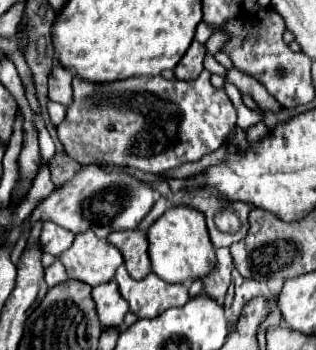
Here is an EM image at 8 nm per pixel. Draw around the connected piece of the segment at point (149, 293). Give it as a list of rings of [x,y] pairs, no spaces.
[[[120,265],[116,271],[116,281],[120,295],[128,301],[130,311],[136,317],[158,317],[170,307],[182,307],[190,297],[184,285],[170,285],[158,275],[150,273],[148,277],[134,281],[126,267]]]

